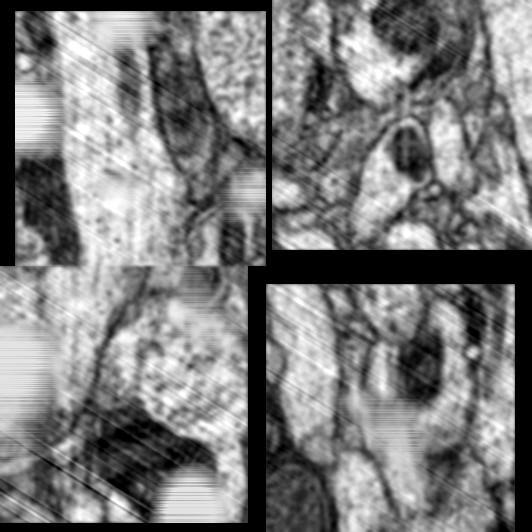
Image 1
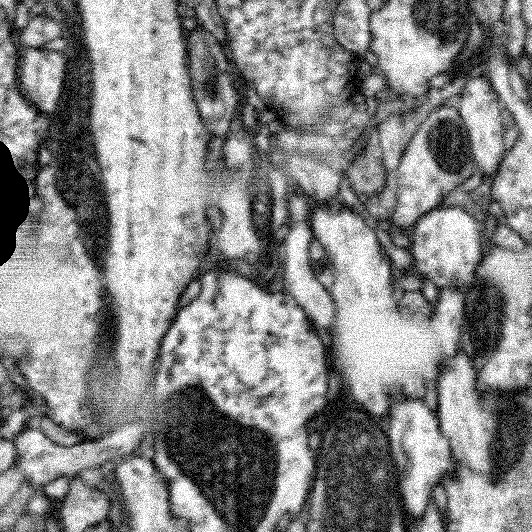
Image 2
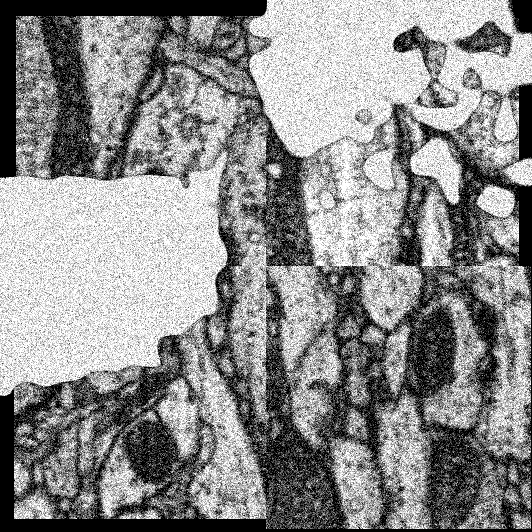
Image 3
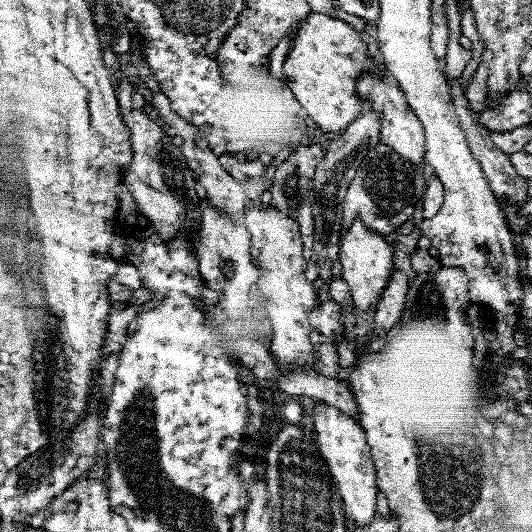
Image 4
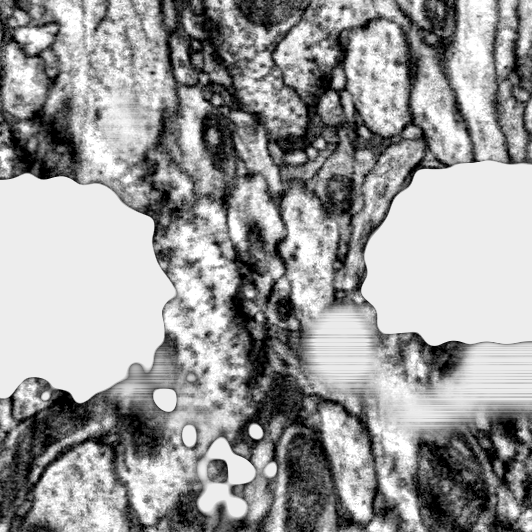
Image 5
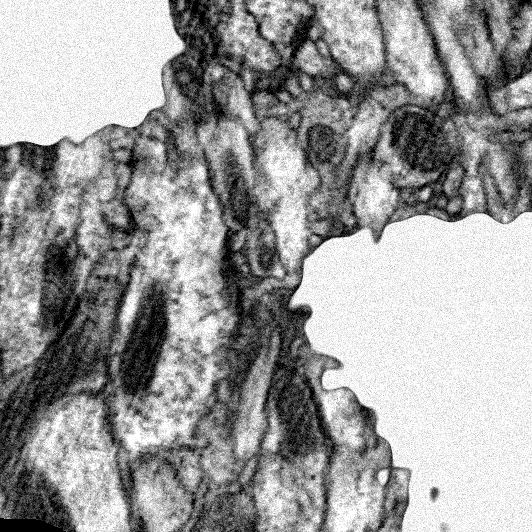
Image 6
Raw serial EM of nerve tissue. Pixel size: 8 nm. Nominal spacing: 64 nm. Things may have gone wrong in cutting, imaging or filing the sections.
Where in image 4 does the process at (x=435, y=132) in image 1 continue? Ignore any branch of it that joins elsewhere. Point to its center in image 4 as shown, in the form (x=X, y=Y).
(x=401, y=130)

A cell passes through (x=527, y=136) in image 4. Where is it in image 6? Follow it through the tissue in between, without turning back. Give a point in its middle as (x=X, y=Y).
(x=521, y=120)

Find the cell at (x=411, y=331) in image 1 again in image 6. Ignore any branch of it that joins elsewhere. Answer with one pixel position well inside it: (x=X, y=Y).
(x=372, y=195)

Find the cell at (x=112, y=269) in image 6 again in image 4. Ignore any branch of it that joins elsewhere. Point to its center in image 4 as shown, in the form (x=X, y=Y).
(x=118, y=334)

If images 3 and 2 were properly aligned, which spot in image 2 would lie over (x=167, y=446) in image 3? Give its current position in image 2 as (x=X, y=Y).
(x=467, y=140)

